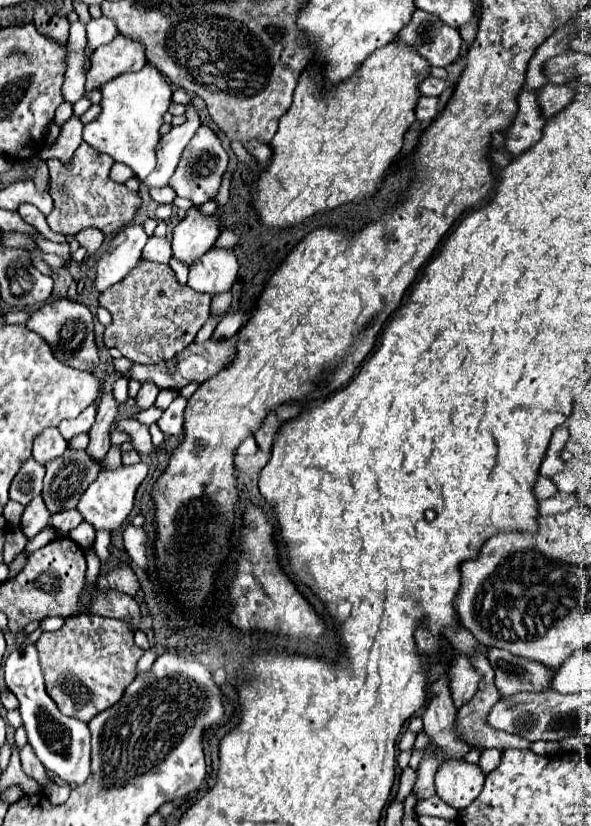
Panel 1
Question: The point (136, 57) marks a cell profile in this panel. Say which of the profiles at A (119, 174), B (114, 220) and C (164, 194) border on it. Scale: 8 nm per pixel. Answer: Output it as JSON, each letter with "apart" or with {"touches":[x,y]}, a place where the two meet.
{"A":"apart","B":"apart","C":"apart"}

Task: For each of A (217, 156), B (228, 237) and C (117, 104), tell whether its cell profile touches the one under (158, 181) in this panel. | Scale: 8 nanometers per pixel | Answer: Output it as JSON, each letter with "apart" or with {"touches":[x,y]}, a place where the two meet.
{"A":{"touches":[182,152]},"B":"apart","C":{"touches":[155,160]}}

